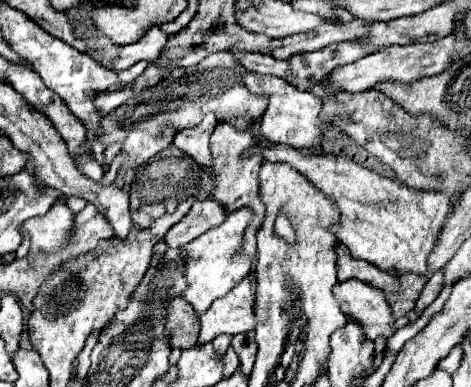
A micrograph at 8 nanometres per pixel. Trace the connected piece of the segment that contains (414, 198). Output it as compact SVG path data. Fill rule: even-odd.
M273 144L269 148L253 148L251 152L261 152L269 162L287 162L297 168L307 180L311 180L321 192L333 198L341 212L341 224L333 226L339 242L343 242L353 258L367 260L385 272L413 272L417 276L427 274L427 258L435 250L443 226L453 214L455 206L451 198L443 192L419 192L401 186L397 180L381 178L379 174L351 162L349 158L303 154L293 148L281 148Z

